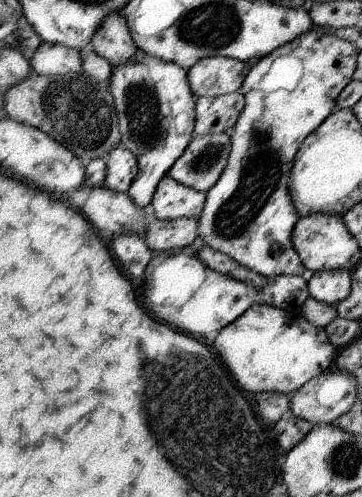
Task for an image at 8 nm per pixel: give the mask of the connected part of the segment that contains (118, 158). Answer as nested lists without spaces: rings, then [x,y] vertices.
[[[118,146],[109,153],[106,162],[107,175],[104,187],[127,193],[138,173],[136,154]]]

